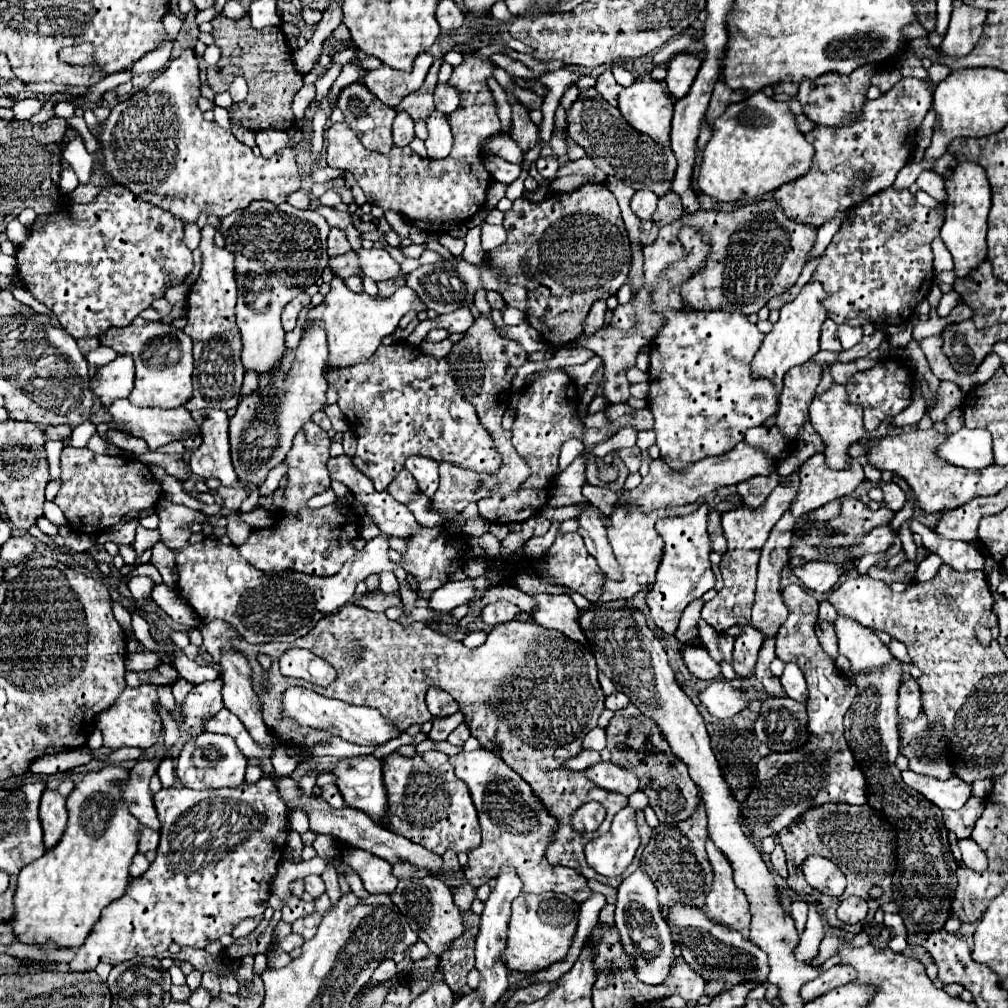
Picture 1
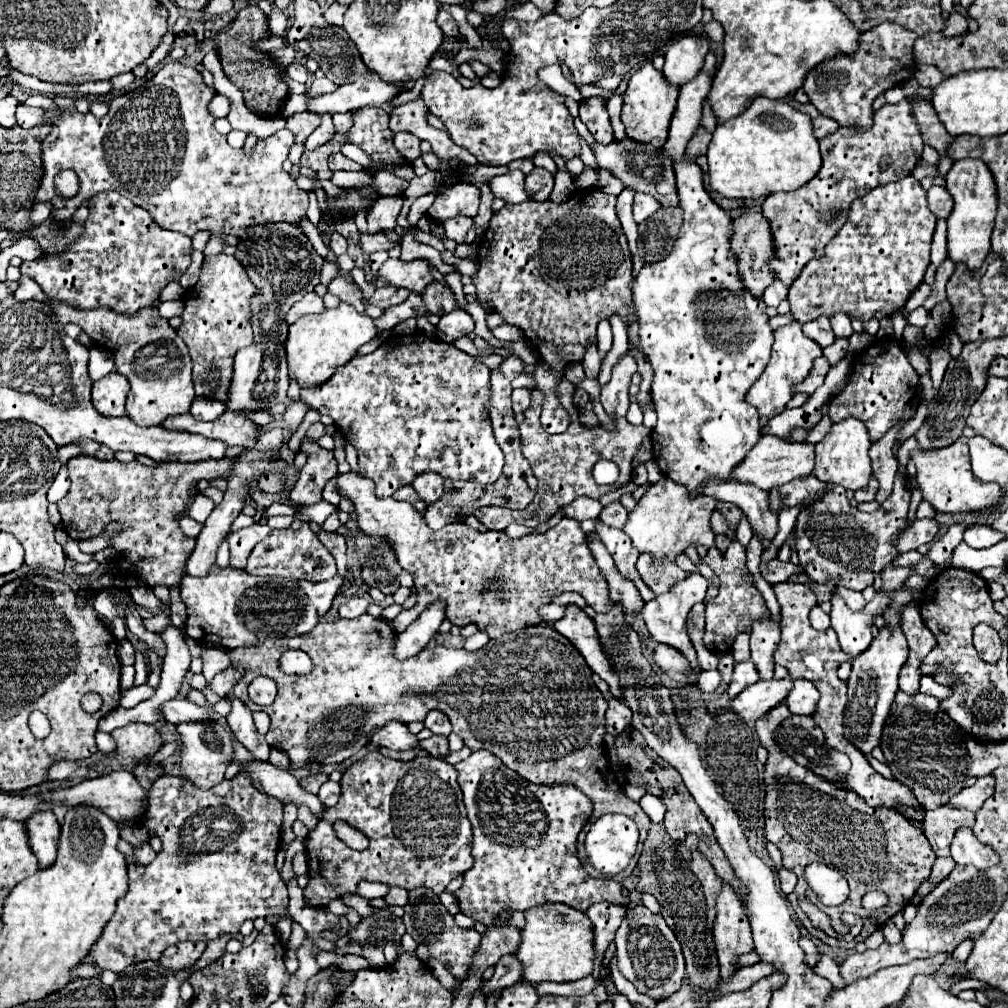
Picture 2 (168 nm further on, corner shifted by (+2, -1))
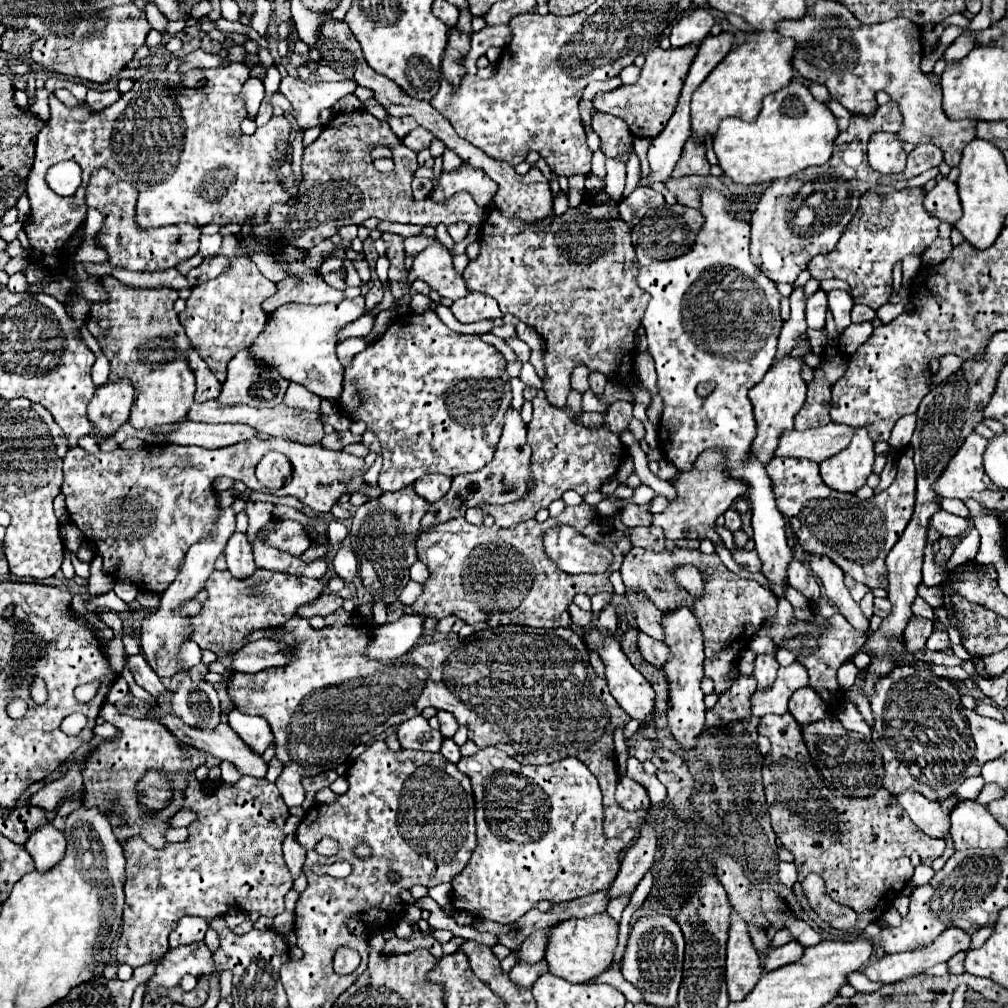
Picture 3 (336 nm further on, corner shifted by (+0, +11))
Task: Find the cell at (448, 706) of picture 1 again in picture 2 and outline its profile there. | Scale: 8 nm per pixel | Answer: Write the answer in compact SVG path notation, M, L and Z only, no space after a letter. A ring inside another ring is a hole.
M432 710L432 712L426 716L424 726L426 726L432 734L440 734L440 736L450 736L450 732L452 732L450 720L448 720L444 714L440 714L438 710Z

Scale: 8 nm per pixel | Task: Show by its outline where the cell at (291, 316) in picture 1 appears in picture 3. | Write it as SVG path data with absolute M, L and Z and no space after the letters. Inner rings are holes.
M320 274L304 276L304 278L284 278L278 282L278 290L270 296L262 308L270 314L284 306L286 302L300 302L300 304L320 304L320 300L344 300L344 292L328 286Z

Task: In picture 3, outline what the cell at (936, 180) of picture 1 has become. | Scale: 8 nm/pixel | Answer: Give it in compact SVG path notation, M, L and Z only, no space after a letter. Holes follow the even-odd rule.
M942 178L924 198L924 206L926 210L940 218L946 220L950 224L954 224L960 216L962 216L962 208L960 208L960 198L958 198L958 190L956 184L950 182L948 178Z

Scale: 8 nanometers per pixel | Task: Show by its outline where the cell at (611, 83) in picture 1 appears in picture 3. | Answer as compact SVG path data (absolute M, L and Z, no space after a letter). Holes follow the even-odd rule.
M600 110L592 112L592 128L600 136L600 150L610 158L618 158L632 142L628 124Z

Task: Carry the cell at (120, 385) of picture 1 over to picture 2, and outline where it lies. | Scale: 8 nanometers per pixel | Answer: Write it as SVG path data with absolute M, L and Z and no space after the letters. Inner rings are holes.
M112 372L106 378L94 382L92 404L102 416L124 416L126 414L124 404L126 404L128 390L130 390L128 380Z

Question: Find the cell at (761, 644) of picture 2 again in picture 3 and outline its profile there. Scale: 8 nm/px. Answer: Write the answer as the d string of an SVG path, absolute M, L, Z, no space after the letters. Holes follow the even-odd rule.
M758 654L754 662L754 676L758 680L758 688L768 688L776 680L778 662L774 654Z

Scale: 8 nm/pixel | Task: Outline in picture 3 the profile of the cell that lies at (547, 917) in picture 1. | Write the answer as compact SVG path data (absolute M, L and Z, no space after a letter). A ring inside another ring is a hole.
M606 912L554 924L548 932L548 944L544 956L548 962L548 972L572 984L590 980L612 964L616 942L618 942L618 924Z

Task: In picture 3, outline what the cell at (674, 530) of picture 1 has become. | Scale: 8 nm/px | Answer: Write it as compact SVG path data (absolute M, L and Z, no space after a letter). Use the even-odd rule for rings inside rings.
M680 606L676 610L662 612L662 628L666 634L666 644L670 646L670 660L664 666L666 680L670 682L670 704L668 704L668 720L672 736L678 740L682 748L694 748L700 730L704 728L704 692L700 682L704 678L704 650L702 650L702 632L696 624L694 614Z

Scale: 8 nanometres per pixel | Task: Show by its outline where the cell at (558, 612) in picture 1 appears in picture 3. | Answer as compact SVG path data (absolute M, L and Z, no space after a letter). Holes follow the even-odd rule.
M586 628L584 630L584 642L588 646L590 652L596 652L602 662L604 662L604 668L606 668L606 680L608 680L608 688L610 688L610 694L616 698L616 702L630 714L630 718L636 718L642 726L644 726L644 720L646 716L652 712L654 708L654 690L650 686L650 682L630 664L630 660L626 658L626 654L622 652L622 646L620 646L620 640L614 636L614 634L604 634L600 632L598 628Z

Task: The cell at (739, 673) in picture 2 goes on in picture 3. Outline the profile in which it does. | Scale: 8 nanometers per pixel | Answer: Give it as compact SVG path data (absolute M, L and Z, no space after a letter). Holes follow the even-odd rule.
M740 674L736 682L720 696L714 708L706 710L706 728L718 728L734 720L746 720L750 716L750 696L756 690L756 678Z

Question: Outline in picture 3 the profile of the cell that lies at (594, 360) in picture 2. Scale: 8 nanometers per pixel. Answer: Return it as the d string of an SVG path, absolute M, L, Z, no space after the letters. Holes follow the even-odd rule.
M590 372L590 376L588 376L588 382L590 382L590 390L592 390L596 396L600 396L600 394L604 392L606 380L608 380L608 378L606 378L602 372Z

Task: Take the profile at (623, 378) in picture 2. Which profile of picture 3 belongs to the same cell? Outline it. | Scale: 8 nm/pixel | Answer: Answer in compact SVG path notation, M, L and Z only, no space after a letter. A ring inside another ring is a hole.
M616 400L614 404L608 406L606 416L604 416L604 424L608 424L608 428L618 434L628 428L630 418L632 418L632 402Z

